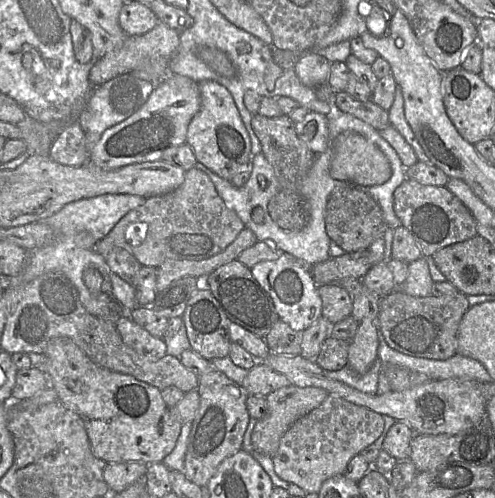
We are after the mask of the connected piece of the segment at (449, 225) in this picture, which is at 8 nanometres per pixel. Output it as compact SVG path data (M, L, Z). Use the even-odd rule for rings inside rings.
M406 178L394 192L394 210L424 257L431 257L443 247L478 235L477 222L471 212L446 186L423 185Z

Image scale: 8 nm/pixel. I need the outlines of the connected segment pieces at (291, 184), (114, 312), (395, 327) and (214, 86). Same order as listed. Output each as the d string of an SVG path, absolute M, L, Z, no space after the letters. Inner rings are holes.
M255 114L252 116L251 126L261 143L261 153L273 167L280 184L279 192L268 203L268 212L281 229L292 232L300 231L310 220L310 208L301 194L301 182L310 171L317 154L313 153L297 136L295 123L288 115L271 118Z
M103 194L66 204L52 216L41 220L53 229L55 241L48 246L28 251L25 267L17 276L2 276L4 290L7 286L24 285L45 273L60 273L76 288L79 299L88 313L95 317L116 318L120 315L120 306L110 295L109 275L111 270L103 256L95 251L94 245L108 235L124 215L144 204L145 200L146 198L137 195ZM88 268L97 269L103 276L101 292L98 295L92 295L84 283L83 273Z
M395 289L382 296L378 319L380 332L394 350L418 358L447 360L457 353L457 336L460 322L470 308L465 294L455 291L441 296L417 297Z
M206 80L197 82L200 93L200 108L191 119L186 141L196 160L212 172L229 180L251 162L251 142L230 92L221 84Z

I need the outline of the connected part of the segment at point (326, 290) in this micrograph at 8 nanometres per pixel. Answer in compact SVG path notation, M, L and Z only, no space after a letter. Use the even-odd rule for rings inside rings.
M337 284L318 285L322 300L322 317L335 324L352 314L353 298Z

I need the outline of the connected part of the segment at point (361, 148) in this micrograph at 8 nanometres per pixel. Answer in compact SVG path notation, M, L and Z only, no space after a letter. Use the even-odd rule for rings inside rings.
M343 132L335 138L330 176L360 186L385 183L392 174L384 153L361 134Z

